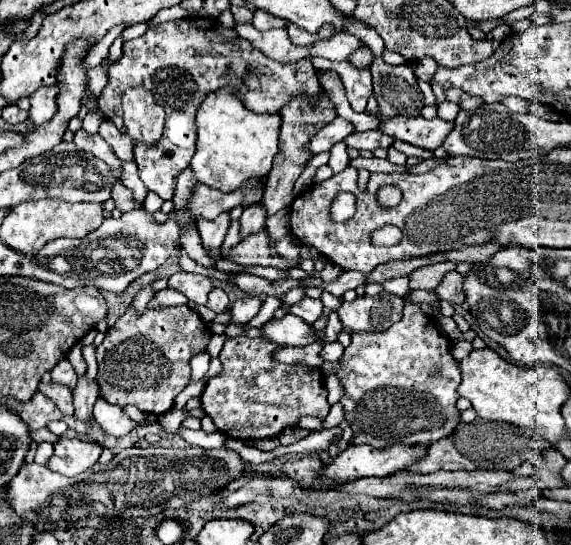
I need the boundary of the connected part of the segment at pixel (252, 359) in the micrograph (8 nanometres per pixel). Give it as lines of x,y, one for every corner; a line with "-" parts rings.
227,338
219,360
223,370
219,376
205,384
201,394
201,408
215,422
217,430
229,438
239,440
261,440
275,438
287,428
299,426
303,416
325,418
331,410
327,402
327,390
319,368
307,366
305,362
283,364
275,360
275,352
281,350
269,338

